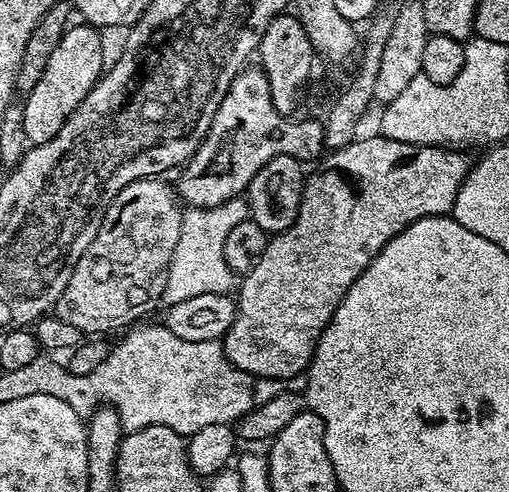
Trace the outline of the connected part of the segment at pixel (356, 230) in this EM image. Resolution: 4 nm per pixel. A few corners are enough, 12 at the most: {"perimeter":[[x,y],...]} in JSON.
{"perimeter":[[357,138],[304,179],[221,341],[302,377],[369,262],[448,215],[466,151]]}

